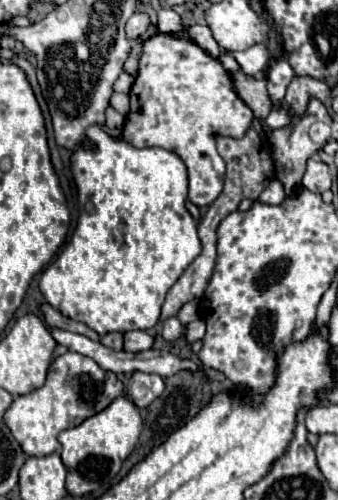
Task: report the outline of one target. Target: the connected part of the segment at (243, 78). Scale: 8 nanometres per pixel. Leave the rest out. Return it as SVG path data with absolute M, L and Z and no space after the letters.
M270 62L266 64L260 78L244 74L242 68L238 68L232 76L238 96L250 106L250 110L254 112L256 118L266 118L270 114L270 110L274 108L270 94L268 94L268 88L266 88L266 78L264 78L264 76L268 76L268 70L270 70Z

